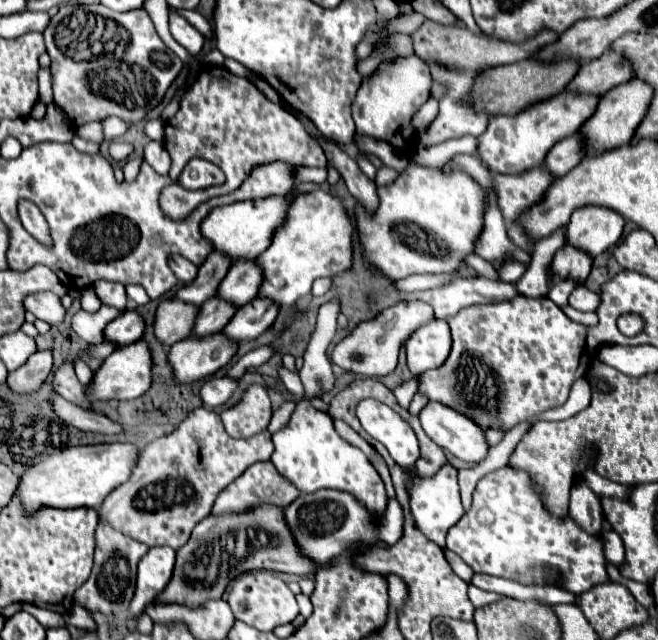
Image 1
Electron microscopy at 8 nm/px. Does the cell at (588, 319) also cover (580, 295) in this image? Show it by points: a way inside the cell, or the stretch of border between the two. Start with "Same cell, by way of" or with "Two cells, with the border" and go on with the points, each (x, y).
Two cells, with the border (569, 304), (572, 307), (574, 307), (574, 309), (583, 312), (596, 312)

